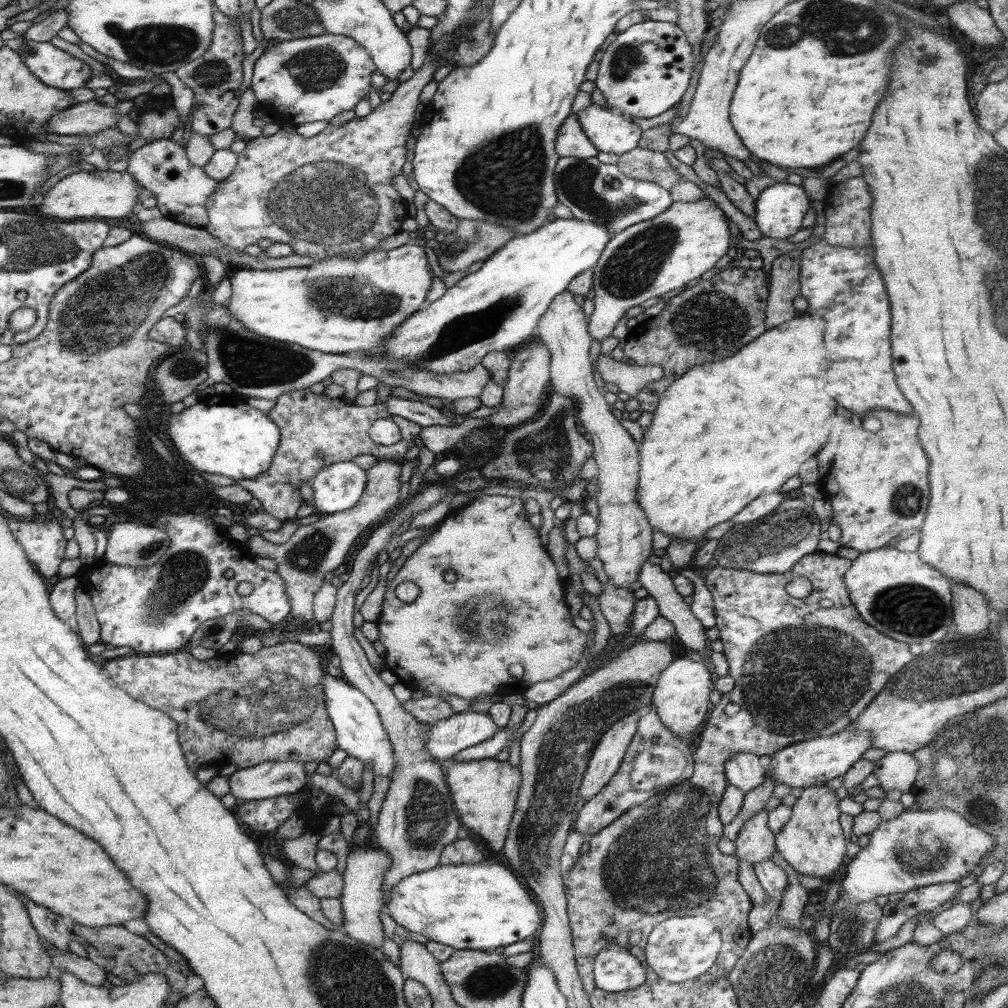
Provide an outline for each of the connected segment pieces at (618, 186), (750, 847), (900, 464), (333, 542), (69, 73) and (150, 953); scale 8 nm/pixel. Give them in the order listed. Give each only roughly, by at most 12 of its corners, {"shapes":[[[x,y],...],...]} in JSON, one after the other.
{"shapes":[[[557,158],[557,202],[619,234],[669,190],[595,158]],[[765,810],[745,818],[735,838],[735,858],[773,858],[775,834]],[[851,414],[819,480],[841,548],[881,550],[923,526],[919,420]],[[377,460],[351,510],[299,526],[285,544],[251,536],[275,560],[289,616],[311,620],[311,596],[365,526],[399,500],[401,464]],[[23,40],[27,70],[67,92],[93,76],[87,64],[51,44]],[[73,924],[71,938],[125,984],[163,974],[181,992],[183,970],[127,926]]]}

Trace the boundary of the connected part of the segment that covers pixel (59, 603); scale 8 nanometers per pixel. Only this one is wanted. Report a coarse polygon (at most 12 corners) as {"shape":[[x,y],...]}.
{"shape":[[79,576],[51,586],[53,612],[77,630]]}

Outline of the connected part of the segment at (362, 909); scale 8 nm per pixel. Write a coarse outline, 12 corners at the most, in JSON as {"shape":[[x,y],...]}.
{"shape":[[381,850],[347,856],[343,926],[381,948],[381,892],[391,862]]}

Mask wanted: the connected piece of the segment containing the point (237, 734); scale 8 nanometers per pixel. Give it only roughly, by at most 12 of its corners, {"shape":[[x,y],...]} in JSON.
{"shape":[[277,642],[105,670],[191,770],[327,762],[321,658]]}

